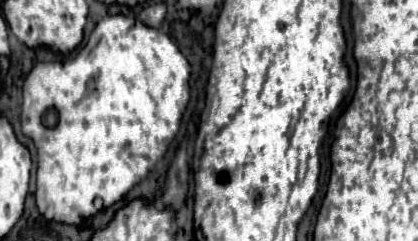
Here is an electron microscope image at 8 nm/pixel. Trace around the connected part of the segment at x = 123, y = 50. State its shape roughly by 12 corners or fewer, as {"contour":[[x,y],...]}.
{"contour":[[102,18],[24,80],[36,204],[80,224],[166,154],[190,64]]}

